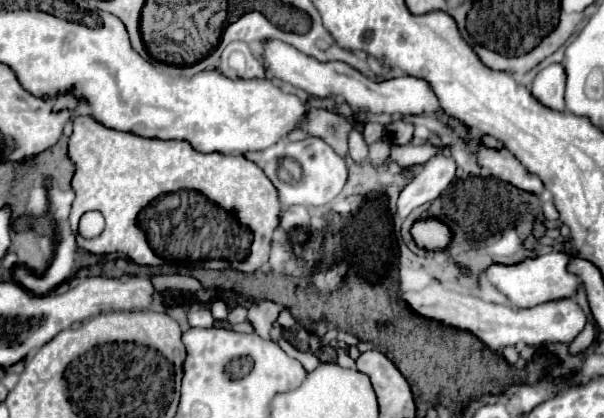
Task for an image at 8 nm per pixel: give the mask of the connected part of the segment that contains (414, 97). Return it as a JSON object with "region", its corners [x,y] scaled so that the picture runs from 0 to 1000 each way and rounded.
{"region":[[[439,96],[435,100],[435,148],[439,148],[439,182],[449,191],[475,196],[488,211],[498,211],[525,234],[541,230],[565,230],[581,258],[601,258],[611,273],[631,278],[694,278],[694,273],[720,273],[733,282],[733,263],[724,244],[724,230],[717,225],[714,206],[700,187],[684,182],[661,182],[647,187],[641,196],[618,196],[584,158],[571,148],[525,148],[522,139],[495,124],[492,115],[465,100],[465,96]]]}

